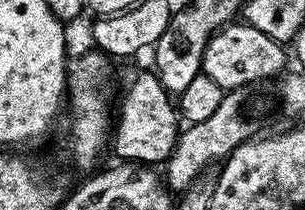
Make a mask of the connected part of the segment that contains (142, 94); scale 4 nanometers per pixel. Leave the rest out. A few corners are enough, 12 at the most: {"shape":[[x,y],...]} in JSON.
{"shape":[[156,72],[125,89],[111,149],[164,163],[179,136],[174,98]]}

